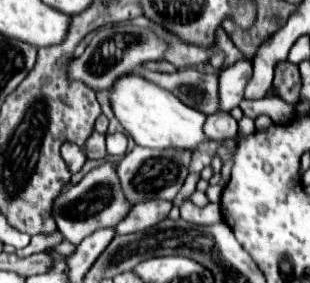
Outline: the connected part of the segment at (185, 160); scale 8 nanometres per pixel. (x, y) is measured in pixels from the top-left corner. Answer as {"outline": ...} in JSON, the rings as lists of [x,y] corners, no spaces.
{"outline":[[[136,146],[116,164],[116,172],[124,196],[134,206],[146,200],[174,200],[174,196],[178,194],[188,176],[188,164],[190,164],[190,152],[186,150],[152,150]]]}

